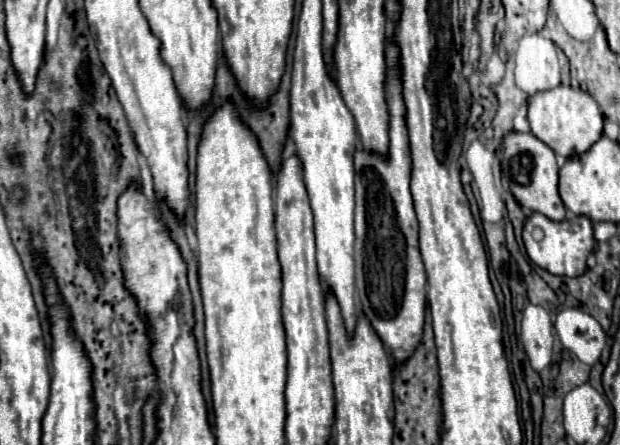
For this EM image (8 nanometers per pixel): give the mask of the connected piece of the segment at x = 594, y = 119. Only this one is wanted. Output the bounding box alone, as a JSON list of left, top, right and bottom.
[528,86,604,158]

